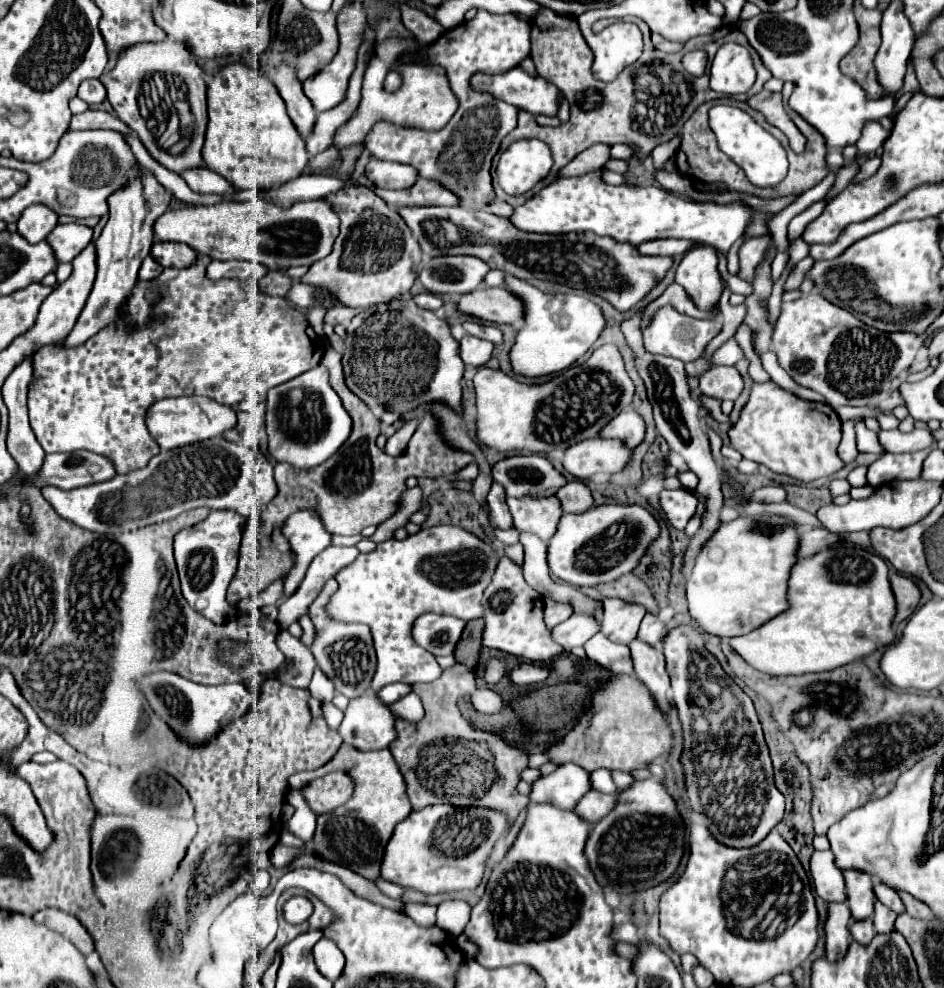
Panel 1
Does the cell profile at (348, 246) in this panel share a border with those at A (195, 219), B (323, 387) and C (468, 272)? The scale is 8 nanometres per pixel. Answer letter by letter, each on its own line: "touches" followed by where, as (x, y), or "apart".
A: touches (338, 231)
B: apart
C: touches (418, 268)

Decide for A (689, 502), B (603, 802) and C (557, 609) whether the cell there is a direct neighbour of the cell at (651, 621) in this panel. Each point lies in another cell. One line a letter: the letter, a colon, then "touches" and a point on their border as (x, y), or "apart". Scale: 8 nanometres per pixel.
A: apart
B: apart
C: apart

